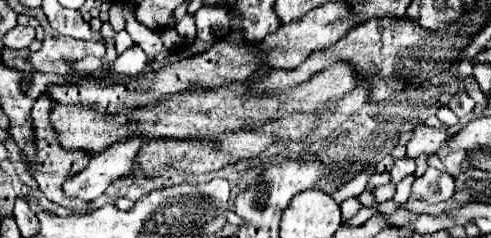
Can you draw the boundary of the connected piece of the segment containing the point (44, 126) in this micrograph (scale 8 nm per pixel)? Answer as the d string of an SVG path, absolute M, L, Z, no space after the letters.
M42 94L36 102L34 102L34 108L30 112L32 116L32 130L34 130L34 144L36 144L36 156L34 158L28 158L26 154L22 154L22 162L26 164L28 172L34 176L34 180L38 182L40 190L44 192L44 196L54 202L54 204L60 204L60 206L66 206L66 208L72 208L76 214L88 214L90 210L86 208L88 202L82 202L82 200L74 200L74 198L66 198L64 192L62 192L62 184L66 178L74 176L76 172L80 172L88 160L92 158L92 154L86 154L86 152L70 152L70 150L64 150L60 148L58 140L56 140L56 132L54 128L50 126L50 108L52 108L52 100Z

